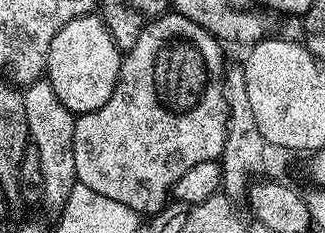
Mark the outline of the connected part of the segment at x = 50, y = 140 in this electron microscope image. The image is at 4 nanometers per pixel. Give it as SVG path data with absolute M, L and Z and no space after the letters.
M46 77L22 88L22 93L25 97L25 114L29 121L29 133L31 134L30 146L41 161L42 206L48 207L53 213L59 213L69 201L69 193L73 193L77 185L73 165L73 129L76 116L72 115L69 109L65 109L65 105L61 105L53 85Z

